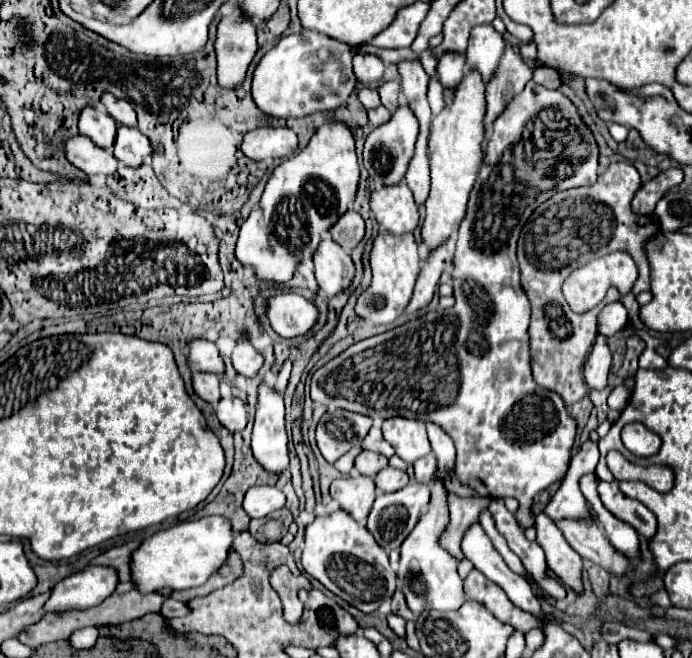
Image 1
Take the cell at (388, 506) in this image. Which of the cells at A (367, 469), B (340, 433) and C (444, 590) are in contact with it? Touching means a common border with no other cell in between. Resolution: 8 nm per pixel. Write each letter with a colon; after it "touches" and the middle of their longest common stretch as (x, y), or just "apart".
A: apart
B: apart
C: touches (419, 517)

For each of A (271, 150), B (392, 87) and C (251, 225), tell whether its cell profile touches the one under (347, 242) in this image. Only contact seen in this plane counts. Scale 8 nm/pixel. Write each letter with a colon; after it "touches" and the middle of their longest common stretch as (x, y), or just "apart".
A: apart
B: apart
C: touches (337, 219)

